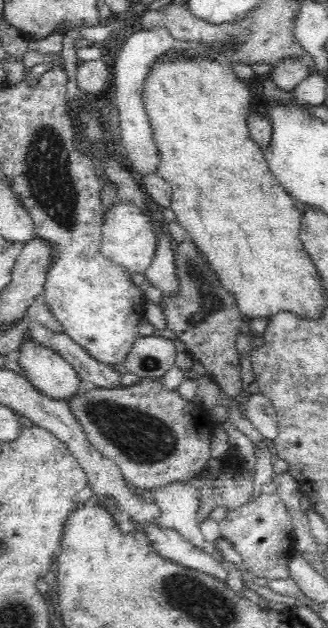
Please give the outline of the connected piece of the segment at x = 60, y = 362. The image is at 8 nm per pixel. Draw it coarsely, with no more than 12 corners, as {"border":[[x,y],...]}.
{"border":[[25,339],[18,363],[44,395],[67,401],[77,371],[60,354]]}

